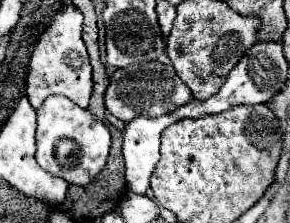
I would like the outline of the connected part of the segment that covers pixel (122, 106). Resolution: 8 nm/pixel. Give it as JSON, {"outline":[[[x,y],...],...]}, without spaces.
{"outline":[[[148,61],[142,65],[130,65],[116,69],[110,77],[110,87],[106,91],[106,109],[120,121],[130,121],[138,115],[142,117],[160,117],[174,111],[180,105],[186,105],[192,99],[192,93],[182,85],[182,79],[176,77],[170,63]]]}

